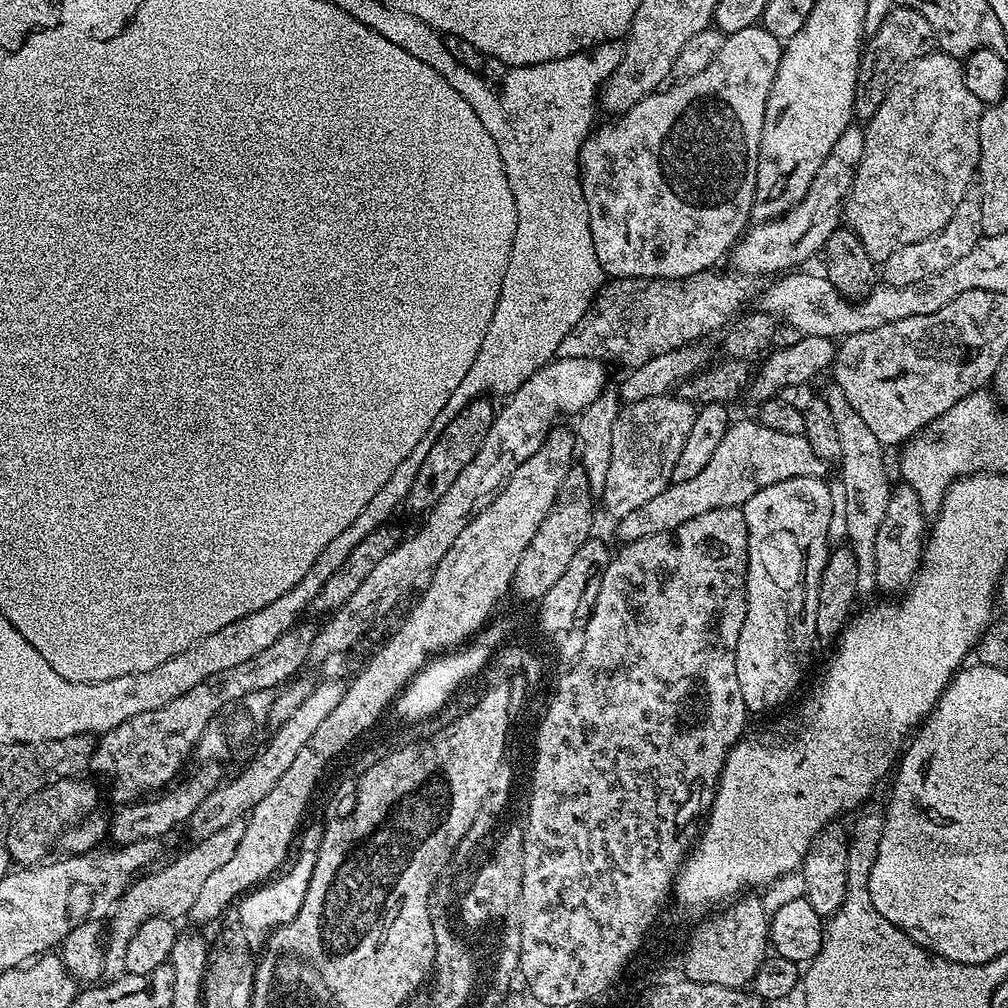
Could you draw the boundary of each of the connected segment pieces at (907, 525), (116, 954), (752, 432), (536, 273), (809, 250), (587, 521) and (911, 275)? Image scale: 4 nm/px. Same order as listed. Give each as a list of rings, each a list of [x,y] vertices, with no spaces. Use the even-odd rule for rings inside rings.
[[[899,483],[891,489],[886,514],[874,538],[875,582],[879,593],[903,593],[912,580],[922,560],[926,520],[917,492],[910,485]]]
[[[237,822],[226,826],[222,830],[218,830],[218,834],[210,834],[206,838],[195,841],[191,845],[193,848],[186,849],[181,856],[174,857],[169,864],[162,865],[157,872],[146,873],[147,871],[145,871],[139,878],[133,879],[125,887],[119,900],[116,901],[114,911],[107,921],[108,928],[106,924],[106,951],[103,953],[103,971],[108,974],[124,972],[124,945],[136,933],[136,928],[142,922],[152,916],[176,918],[179,912],[191,913],[194,898],[198,896],[198,890],[206,882],[206,878],[210,878],[210,874],[214,874],[214,870],[218,870],[223,863],[230,860],[234,850],[238,848],[238,842],[241,841],[243,833],[243,823]]]
[[[755,419],[740,420],[737,424],[735,421],[714,454],[710,455],[706,466],[702,466],[694,478],[669,483],[662,494],[654,494],[654,498],[638,506],[638,510],[630,510],[630,514],[619,517],[615,521],[616,532],[624,542],[650,538],[650,534],[674,530],[682,526],[682,522],[698,518],[698,514],[723,508],[740,508],[750,497],[758,494],[758,490],[774,486],[774,482],[811,476],[827,477],[828,468],[829,465],[818,458],[814,450],[810,450],[810,442],[804,435],[782,434],[762,426]]]
[[[372,2],[372,5],[368,8],[368,12],[372,16],[367,16],[366,14],[360,16],[362,26],[370,26],[370,30],[374,30],[374,34],[382,34],[382,38],[394,42],[394,46],[399,46],[400,49],[406,50],[406,54],[414,54],[414,58],[418,58],[418,62],[426,62],[426,66],[430,66],[430,70],[438,70],[438,74],[442,74],[442,78],[446,78],[446,82],[450,82],[450,86],[454,86],[454,90],[458,90],[458,94],[462,94],[462,98],[466,98],[466,102],[470,102],[474,114],[478,114],[482,126],[486,126],[490,138],[494,138],[494,146],[498,146],[498,154],[502,158],[504,173],[508,179],[510,190],[514,194],[516,233],[514,234],[512,249],[510,250],[510,262],[506,266],[506,278],[502,278],[502,290],[498,294],[498,306],[494,310],[494,318],[490,318],[490,326],[486,330],[486,338],[482,338],[482,350],[478,350],[478,358],[474,358],[474,362],[470,366],[472,372],[476,372],[476,376],[466,376],[468,380],[464,378],[462,380],[464,382],[464,392],[474,392],[478,398],[483,397],[488,392],[497,392],[500,398],[507,398],[512,395],[514,390],[518,390],[518,386],[522,386],[522,382],[526,382],[526,378],[530,378],[530,374],[537,372],[542,365],[547,364],[549,360],[556,356],[558,346],[562,346],[562,338],[566,338],[566,334],[570,334],[570,330],[574,330],[574,326],[582,318],[582,314],[586,314],[588,309],[593,307],[597,292],[606,283],[604,268],[598,262],[598,254],[594,254],[594,238],[590,234],[588,211],[586,210],[586,202],[582,194],[582,186],[580,185],[580,148],[584,145],[585,140],[588,139],[590,129],[593,127],[592,107],[594,109],[597,107],[598,93],[604,81],[607,80],[608,75],[616,69],[616,62],[622,55],[621,49],[615,43],[609,42],[600,45],[599,48],[593,48],[591,51],[576,52],[574,55],[567,56],[566,58],[558,58],[550,62],[531,64],[530,66],[522,66],[521,68],[509,67],[505,71],[508,73],[505,74],[504,81],[500,84],[500,93],[496,93],[482,77],[475,76],[470,69],[463,68],[456,61],[455,54],[444,45],[445,37],[437,32],[436,29],[431,28],[430,25],[419,22],[402,22],[402,17],[398,10],[394,10],[390,6],[382,6],[379,2]]]
[[[849,125],[839,136],[836,151],[824,160],[806,196],[796,207],[776,220],[765,220],[751,225],[741,235],[732,250],[734,266],[737,269],[734,270],[739,275],[782,274],[805,265],[802,263],[823,249],[825,238],[841,225],[844,202],[852,189],[857,167],[861,162],[865,140],[863,129],[857,126]],[[820,215],[822,215],[822,224],[818,224]]]
[[[561,491],[546,518],[536,526],[534,538],[520,555],[520,561],[512,575],[511,591],[516,591],[524,600],[539,601],[546,590],[558,582],[560,575],[566,571],[570,558],[574,558],[574,554],[592,535],[591,502],[580,492]]]
[[[972,186],[962,198],[962,202],[958,202],[958,210],[954,210],[950,222],[946,222],[946,226],[942,226],[942,230],[938,230],[938,234],[934,234],[922,242],[901,244],[889,251],[888,257],[882,261],[883,283],[890,286],[910,286],[910,282],[918,282],[930,274],[938,274],[942,270],[946,270],[946,266],[954,266],[954,262],[958,262],[958,258],[970,254],[970,250],[974,250],[974,246],[980,239],[982,239],[980,189]]]

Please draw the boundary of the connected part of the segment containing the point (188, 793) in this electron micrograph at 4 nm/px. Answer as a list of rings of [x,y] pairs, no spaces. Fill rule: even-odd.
[[[207,762],[202,768],[190,775],[184,782],[175,783],[160,795],[140,800],[131,804],[121,805],[115,816],[111,817],[108,834],[117,845],[132,844],[138,840],[156,840],[178,824],[183,825],[191,819],[194,810],[208,797],[223,781],[223,768],[219,763]]]

